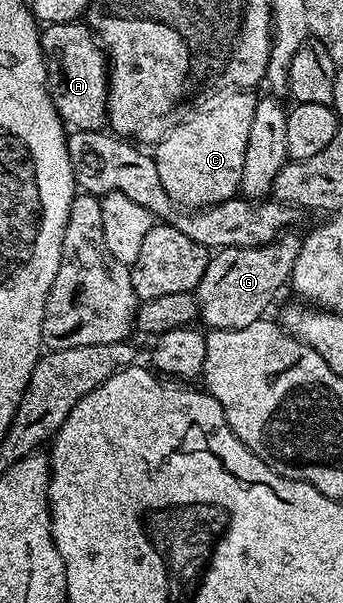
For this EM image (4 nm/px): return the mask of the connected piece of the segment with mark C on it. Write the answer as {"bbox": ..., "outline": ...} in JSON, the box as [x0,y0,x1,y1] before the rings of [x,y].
{"bbox":[155,92,257,211],"outline":[[[230,92],[220,103],[210,104],[204,111],[192,114],[181,124],[175,126],[166,135],[164,141],[157,142],[155,160],[159,171],[159,179],[162,181],[167,195],[174,203],[189,211],[205,209],[209,205],[218,205],[228,201],[240,190],[243,159],[247,151],[247,135],[251,135],[251,119],[255,116],[256,106],[257,97],[252,92]]]}

